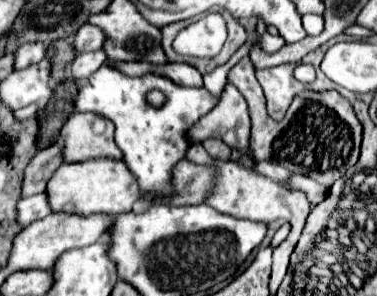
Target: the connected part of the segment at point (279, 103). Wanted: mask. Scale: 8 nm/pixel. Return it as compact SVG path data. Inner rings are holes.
M318 47L316 51L310 51L302 61L304 63L312 63L316 67L316 81L312 85L304 85L300 81L296 81L294 77L294 63L286 63L286 65L278 65L278 67L270 67L264 71L258 71L258 81L264 89L267 111L274 120L281 121L284 113L288 109L288 105L292 103L292 97L296 93L300 93L302 89L314 89L314 91L324 91L324 89L332 89L332 83L328 81L328 77L320 71L320 61L324 57L326 49Z

